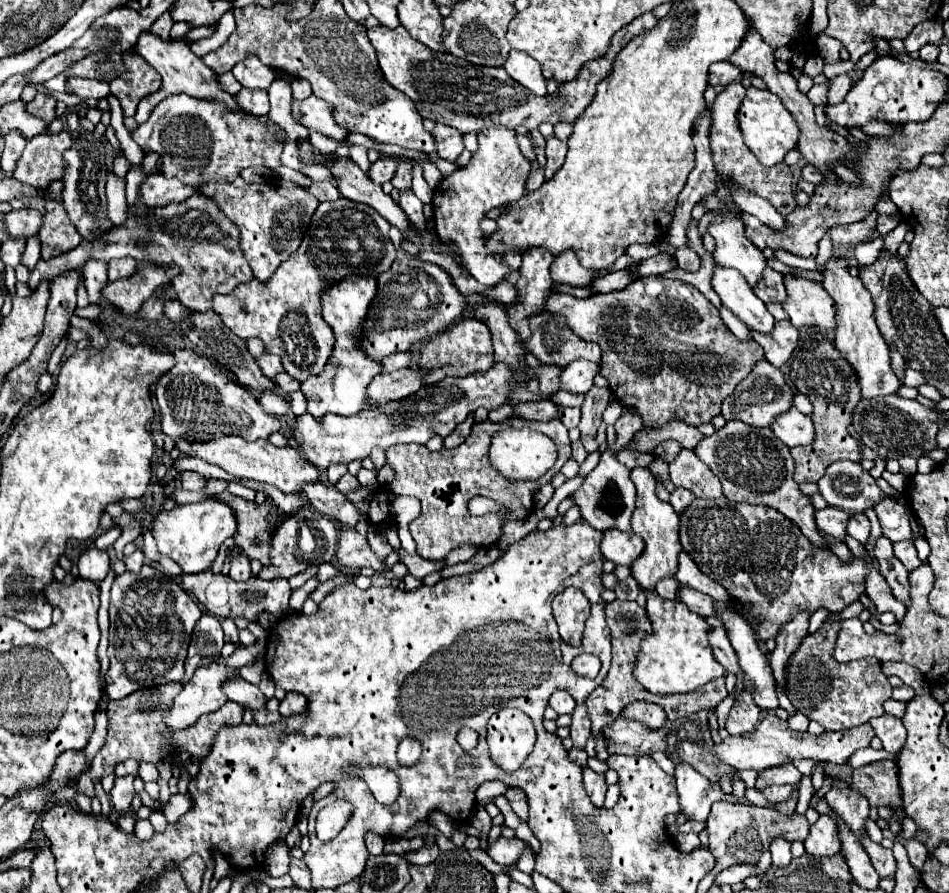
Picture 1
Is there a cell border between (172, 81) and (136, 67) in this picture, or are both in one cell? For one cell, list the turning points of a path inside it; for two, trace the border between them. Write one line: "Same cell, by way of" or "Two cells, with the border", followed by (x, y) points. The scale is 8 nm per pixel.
Two cells, with the border (134, 50), (141, 57), (144, 57), (146, 62), (152, 65), (162, 77), (161, 88), (156, 93), (141, 99), (134, 117)

